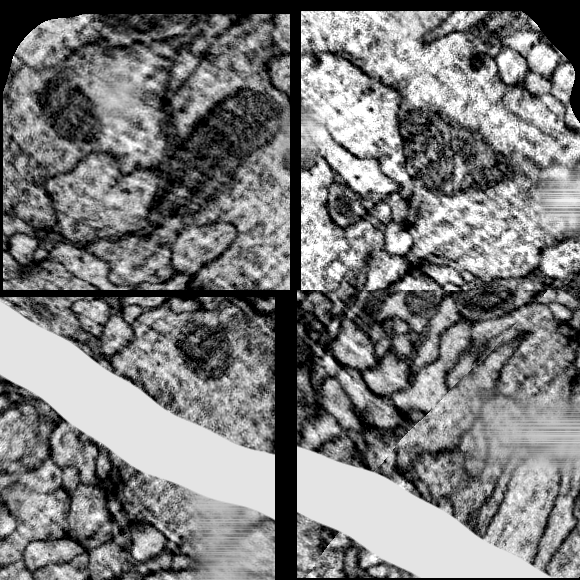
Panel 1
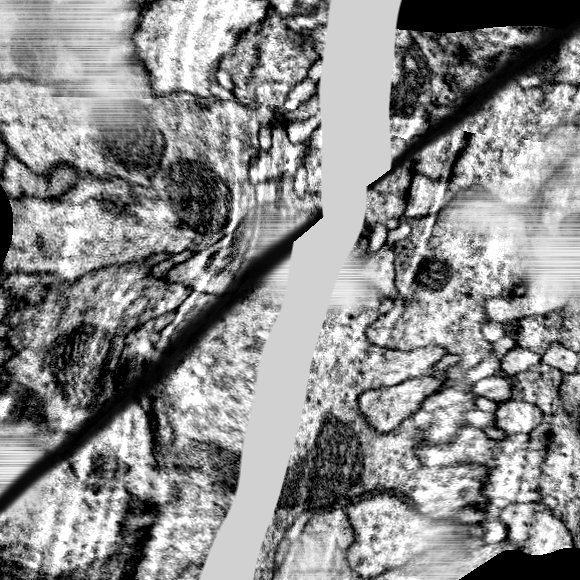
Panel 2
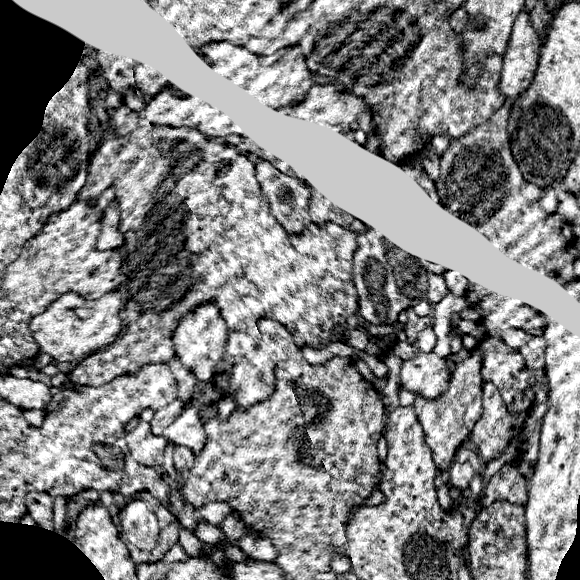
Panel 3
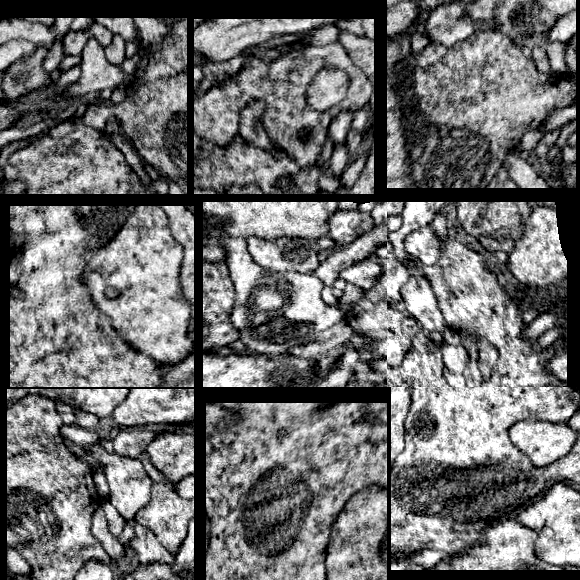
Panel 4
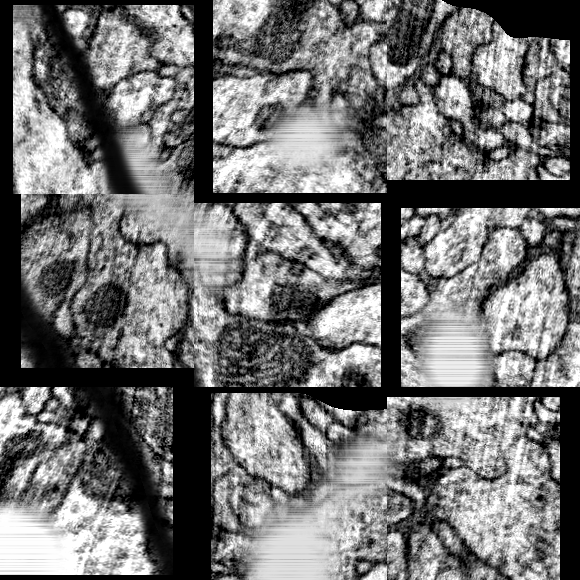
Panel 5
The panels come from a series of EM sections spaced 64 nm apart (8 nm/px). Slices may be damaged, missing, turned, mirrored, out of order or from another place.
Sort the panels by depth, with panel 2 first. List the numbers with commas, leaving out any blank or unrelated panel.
2, 5, 3, 1, 4

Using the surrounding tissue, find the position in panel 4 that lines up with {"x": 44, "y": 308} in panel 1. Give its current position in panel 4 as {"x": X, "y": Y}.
{"x": 467, "y": 278}

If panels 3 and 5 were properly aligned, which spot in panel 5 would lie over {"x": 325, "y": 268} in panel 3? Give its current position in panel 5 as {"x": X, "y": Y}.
{"x": 440, "y": 565}

